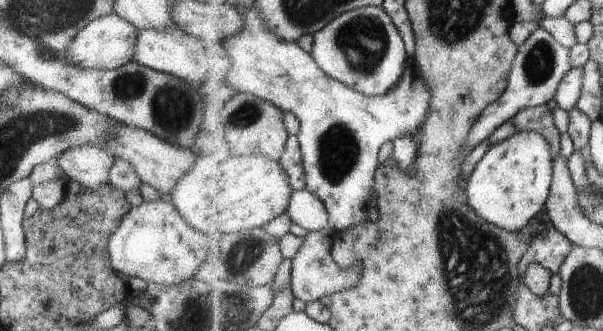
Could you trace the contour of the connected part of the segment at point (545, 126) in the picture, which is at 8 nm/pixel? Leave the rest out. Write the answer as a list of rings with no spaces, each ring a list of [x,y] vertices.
[[[541,105],[520,110],[513,118],[513,122],[519,131],[533,131],[541,133],[552,146],[554,160],[561,150],[559,142],[560,130],[554,121],[554,111],[549,106]]]

